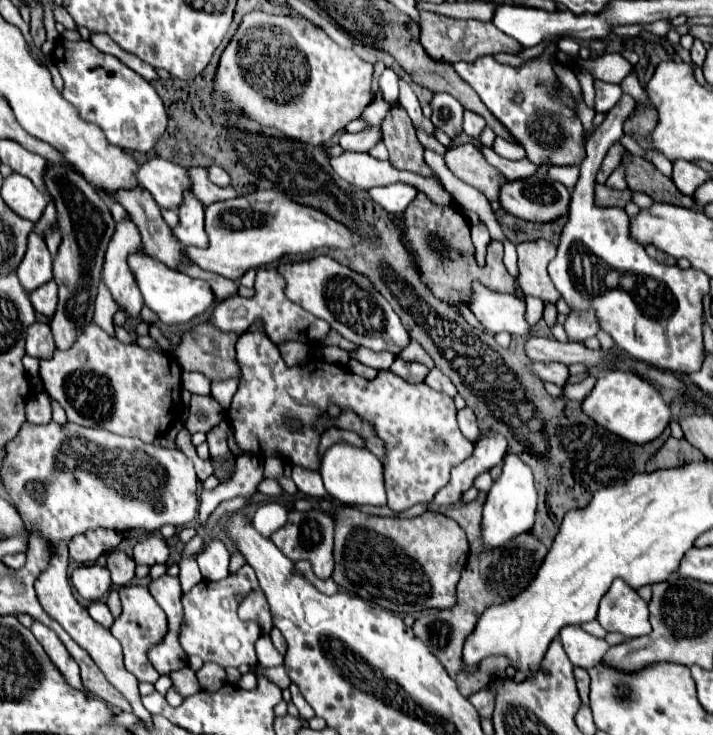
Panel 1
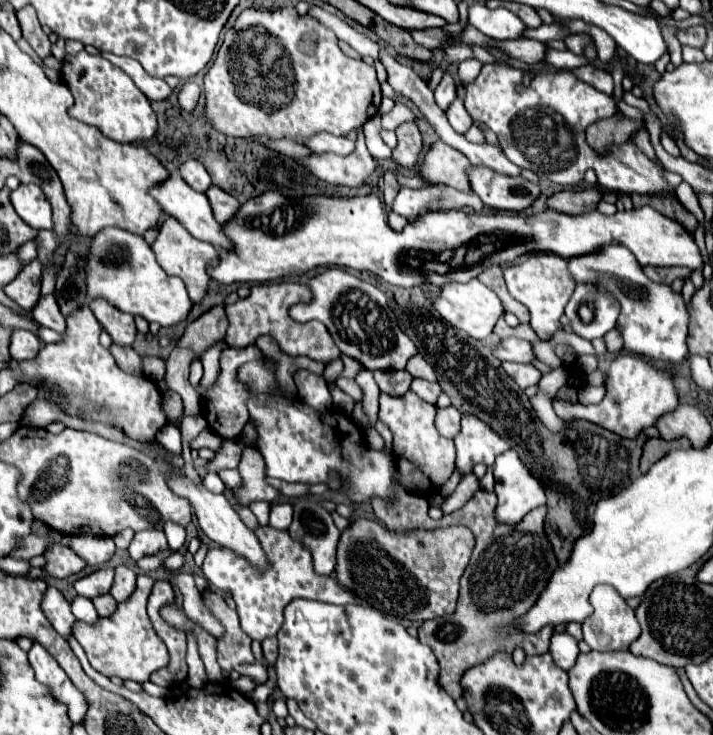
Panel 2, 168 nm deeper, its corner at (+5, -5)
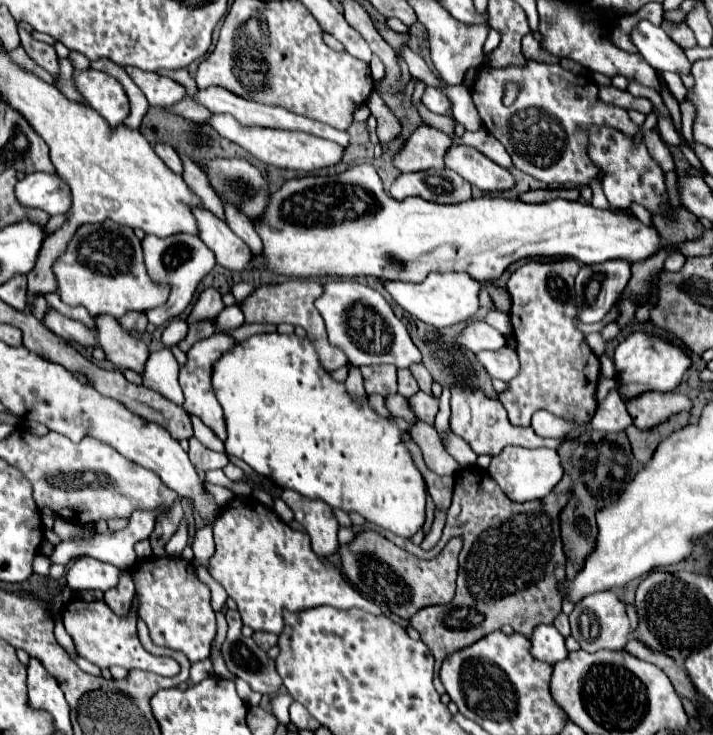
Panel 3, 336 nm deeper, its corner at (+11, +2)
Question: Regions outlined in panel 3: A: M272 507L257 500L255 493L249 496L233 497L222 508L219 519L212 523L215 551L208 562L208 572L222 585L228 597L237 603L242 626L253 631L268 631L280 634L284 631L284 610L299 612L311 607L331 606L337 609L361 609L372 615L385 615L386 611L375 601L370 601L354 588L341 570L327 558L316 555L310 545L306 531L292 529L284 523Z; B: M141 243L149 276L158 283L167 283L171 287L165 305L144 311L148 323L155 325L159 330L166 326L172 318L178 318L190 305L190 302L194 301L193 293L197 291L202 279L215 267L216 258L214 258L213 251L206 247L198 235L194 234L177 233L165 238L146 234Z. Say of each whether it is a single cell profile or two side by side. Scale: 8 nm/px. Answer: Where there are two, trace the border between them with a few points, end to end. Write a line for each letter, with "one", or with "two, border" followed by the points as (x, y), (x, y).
A: one
B: one

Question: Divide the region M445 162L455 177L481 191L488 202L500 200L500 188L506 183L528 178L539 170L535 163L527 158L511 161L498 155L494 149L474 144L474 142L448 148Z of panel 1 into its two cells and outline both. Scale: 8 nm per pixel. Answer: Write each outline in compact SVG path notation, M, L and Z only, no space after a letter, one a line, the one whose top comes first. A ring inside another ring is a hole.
M474 142L448 148L445 162L455 177L481 191L488 202L500 200L500 188L509 183L500 171L488 164Z
M478 145L478 147L482 151L482 154L484 154L484 157L486 157L488 164L500 171L508 182L528 178L539 170L535 163L532 163L527 158L511 161L510 159L501 157L490 147L481 145Z

